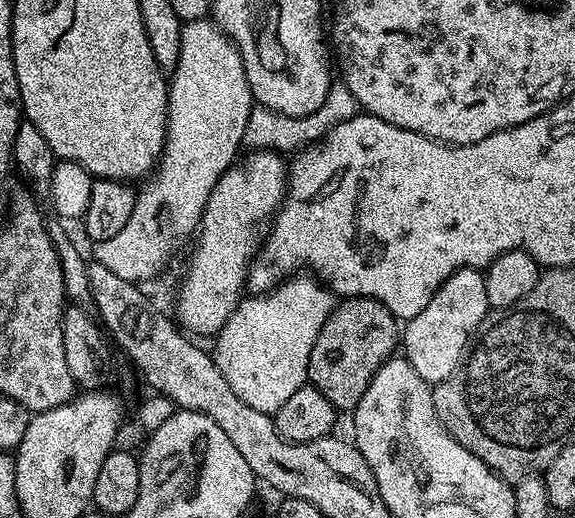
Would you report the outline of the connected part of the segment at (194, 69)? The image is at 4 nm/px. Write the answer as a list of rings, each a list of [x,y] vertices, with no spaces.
[[[210,19],[186,21],[181,30],[181,54],[167,89],[167,137],[163,155],[142,185],[144,188],[138,189],[133,214],[129,214],[125,227],[113,234],[113,238],[94,241],[94,263],[106,266],[117,274],[117,278],[125,278],[134,284],[153,279],[174,258],[175,251],[196,235],[209,194],[213,194],[213,186],[217,186],[221,174],[235,163],[244,147],[245,126],[252,107],[251,87],[237,46]]]

